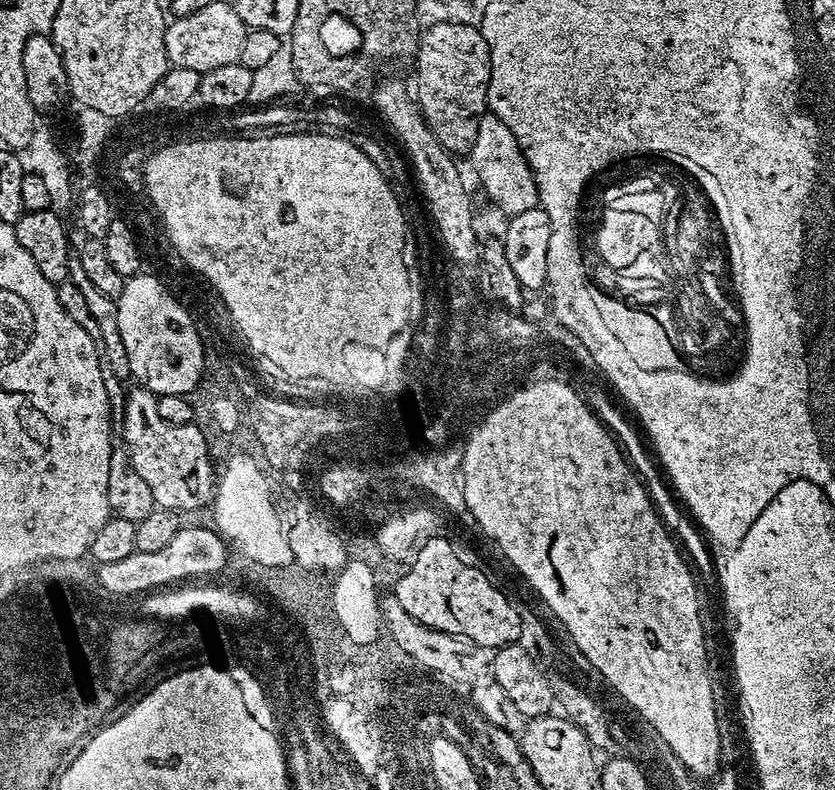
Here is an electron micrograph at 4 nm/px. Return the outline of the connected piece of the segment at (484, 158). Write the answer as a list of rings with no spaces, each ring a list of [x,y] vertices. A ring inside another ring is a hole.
[[[485,114],[482,122],[478,122],[478,138],[474,138],[470,159],[479,187],[482,192],[484,188],[489,202],[497,208],[497,213],[505,212],[505,217],[511,218],[518,214],[526,214],[526,210],[537,208],[540,195],[534,182],[534,174],[518,146],[518,138],[510,134],[510,126],[506,126],[502,118]]]

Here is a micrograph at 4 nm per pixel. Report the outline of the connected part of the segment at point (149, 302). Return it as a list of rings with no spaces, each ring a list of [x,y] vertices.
[[[137,274],[125,279],[117,303],[118,328],[126,346],[131,379],[139,387],[149,388],[157,397],[180,395],[187,397],[194,390],[196,372],[203,356],[197,321],[181,302],[168,300],[166,287],[152,276]]]

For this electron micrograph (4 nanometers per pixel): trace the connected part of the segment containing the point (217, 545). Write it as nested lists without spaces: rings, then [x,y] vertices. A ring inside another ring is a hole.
[[[181,526],[174,534],[174,538],[170,538],[170,542],[162,546],[162,550],[134,551],[121,561],[106,562],[96,568],[96,576],[106,591],[113,592],[116,596],[137,595],[136,597],[151,593],[153,590],[164,590],[169,586],[176,586],[181,582],[195,581],[197,579],[195,576],[205,578],[212,569],[223,568],[230,557],[224,537],[211,527],[208,528]]]

